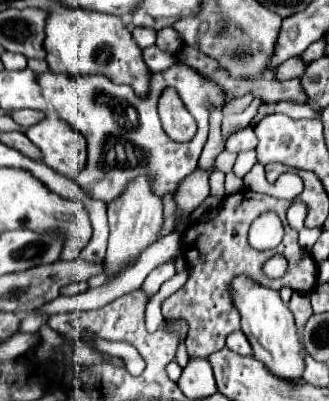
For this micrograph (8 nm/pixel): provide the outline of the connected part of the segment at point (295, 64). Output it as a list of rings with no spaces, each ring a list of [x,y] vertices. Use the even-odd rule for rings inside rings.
[[[289,58],[285,60],[277,72],[275,72],[275,80],[289,80],[289,78],[299,78],[305,72],[305,64],[299,58]]]

